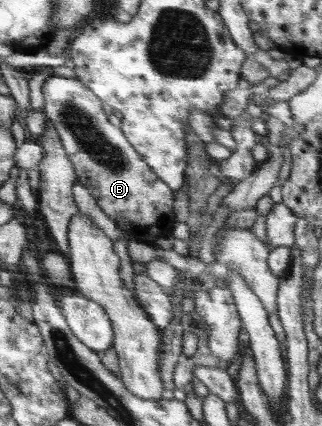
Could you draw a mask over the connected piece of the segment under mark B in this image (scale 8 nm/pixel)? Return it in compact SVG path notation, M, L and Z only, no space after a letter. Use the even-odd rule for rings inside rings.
M52 76L41 84L41 99L44 114L52 122L61 145L67 153L67 158L73 165L76 181L81 182L93 195L99 208L109 216L124 231L131 240L155 243L159 237L165 237L174 231L175 202L179 202L179 189L170 187L155 172L151 171L149 164L131 146L120 128L109 122L107 110L102 108L102 100L77 78L65 76Z

